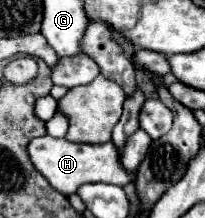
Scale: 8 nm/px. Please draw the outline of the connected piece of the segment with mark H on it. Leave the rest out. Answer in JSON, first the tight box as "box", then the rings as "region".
{"box":[27,136,131,196],"region":[[[41,136],[41,138],[33,138],[29,142],[27,152],[29,152],[33,166],[63,196],[75,194],[75,190],[87,182],[107,182],[107,184],[117,184],[117,186],[125,186],[131,182],[125,168],[121,166],[117,148],[111,142],[105,142],[105,144],[73,144],[73,142],[67,142],[65,138]]]}

